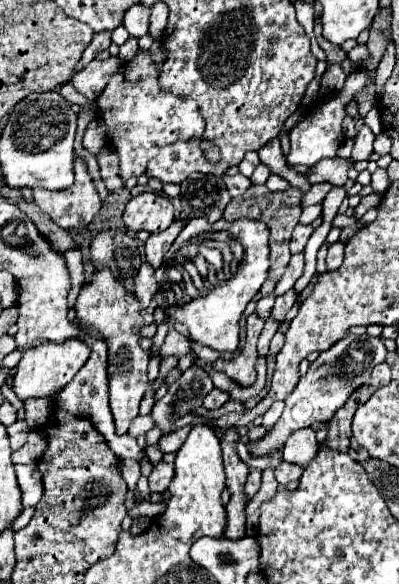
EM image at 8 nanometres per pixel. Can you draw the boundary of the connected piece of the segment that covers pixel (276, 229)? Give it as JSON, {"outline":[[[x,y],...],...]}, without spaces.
{"outline":[[[251,186],[243,196],[231,200],[225,208],[223,218],[229,222],[235,222],[239,218],[251,218],[251,220],[259,220],[265,222],[267,228],[271,230],[269,236],[269,246],[271,246],[271,270],[269,270],[269,278],[279,280],[287,268],[287,262],[291,258],[289,252],[289,240],[291,240],[291,232],[299,222],[301,216],[301,190],[297,188],[287,188],[283,192],[271,192],[267,186]]]}

